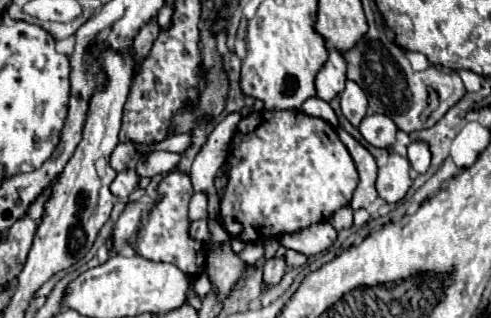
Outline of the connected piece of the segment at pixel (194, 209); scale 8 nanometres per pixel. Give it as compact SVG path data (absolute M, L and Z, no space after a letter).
M194 193L192 201L190 201L190 211L188 211L188 219L190 221L198 221L206 217L206 195L202 193Z

